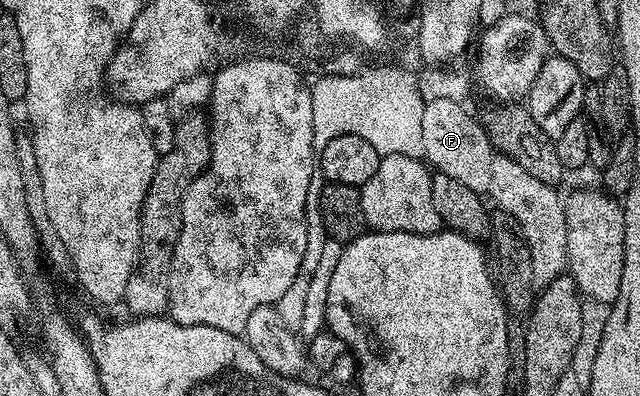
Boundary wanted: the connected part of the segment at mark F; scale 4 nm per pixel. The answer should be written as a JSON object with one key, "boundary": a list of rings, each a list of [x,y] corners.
{"boundary":[[[448,98],[425,101],[424,116],[421,119],[423,157],[437,171],[443,172],[448,178],[456,178],[460,186],[468,186],[468,190],[486,194],[496,153],[485,128],[466,106],[465,103]]]}

